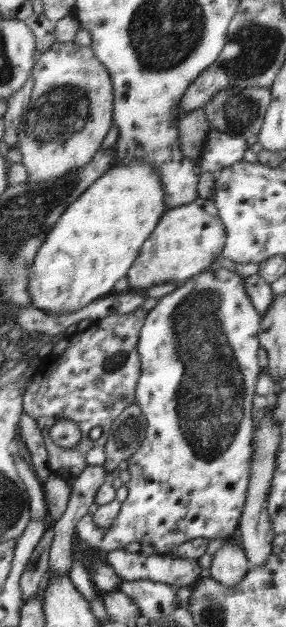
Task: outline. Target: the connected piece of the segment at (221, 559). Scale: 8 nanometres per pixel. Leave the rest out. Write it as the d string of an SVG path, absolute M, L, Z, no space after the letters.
M228 539L212 556L212 566L207 574L224 586L236 586L245 578L248 569L246 549Z

